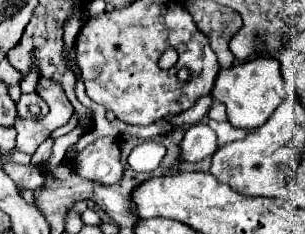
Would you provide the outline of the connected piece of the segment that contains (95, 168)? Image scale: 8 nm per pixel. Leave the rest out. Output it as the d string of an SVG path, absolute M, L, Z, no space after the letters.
M105 136L89 144L75 158L75 172L85 180L93 180L99 184L117 184L123 176L121 152L117 140L113 136Z

